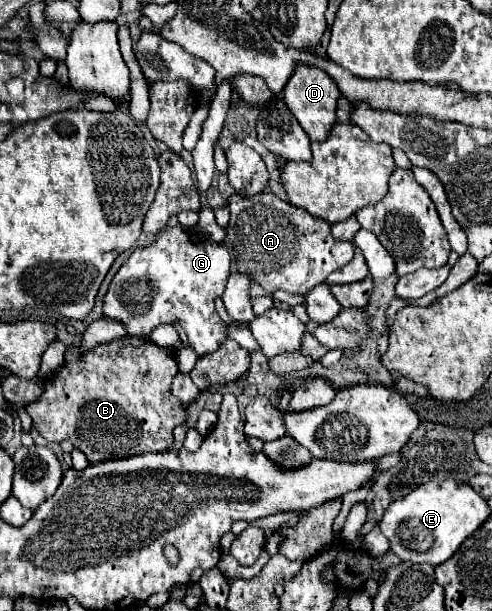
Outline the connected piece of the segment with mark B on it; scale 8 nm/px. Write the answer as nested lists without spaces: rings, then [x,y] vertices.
[[[121,337],[109,343],[99,343],[83,351],[79,343],[71,345],[65,353],[65,363],[43,379],[43,395],[29,403],[25,411],[33,419],[33,427],[49,443],[69,441],[81,449],[89,463],[109,459],[133,457],[149,451],[167,451],[173,445],[173,429],[183,425],[189,417],[185,405],[171,393],[171,381],[179,373],[175,351],[155,345],[147,337]]]

